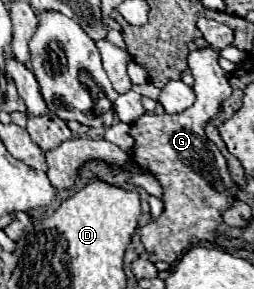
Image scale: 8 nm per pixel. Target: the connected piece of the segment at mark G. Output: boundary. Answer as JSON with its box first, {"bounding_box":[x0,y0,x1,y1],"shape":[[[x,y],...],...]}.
{"bounding_box":[130,19,238,263],"shape":[[[198,19],[198,29],[212,47],[196,49],[188,55],[188,67],[194,77],[194,105],[178,115],[144,113],[142,117],[138,117],[138,121],[130,125],[130,135],[134,137],[132,161],[152,173],[164,189],[162,215],[140,229],[144,249],[152,263],[174,263],[180,253],[192,243],[216,243],[216,231],[222,225],[222,213],[232,207],[238,193],[238,185],[228,171],[224,155],[204,135],[204,127],[210,119],[218,115],[222,101],[228,99],[232,93],[228,75],[218,65],[220,55],[216,53],[216,49],[232,45],[234,33],[226,25],[208,19]]]}

